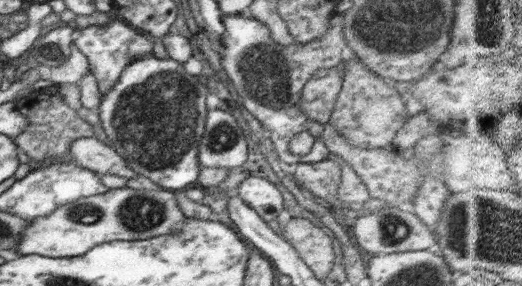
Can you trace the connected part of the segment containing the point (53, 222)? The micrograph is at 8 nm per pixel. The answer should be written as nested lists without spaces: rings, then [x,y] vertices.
[[[111,188],[105,193],[80,198],[58,207],[48,216],[34,217],[22,231],[19,255],[39,254],[50,258],[82,256],[92,247],[112,240],[144,240],[170,233],[186,216],[178,206],[177,193],[164,188],[153,190]]]

